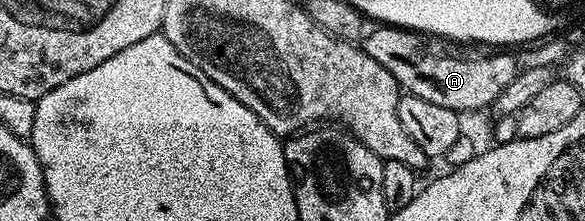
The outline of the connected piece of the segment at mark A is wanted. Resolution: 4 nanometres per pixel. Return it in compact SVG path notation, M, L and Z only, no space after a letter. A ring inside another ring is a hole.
M406 30L410 36L410 52L404 54L404 74L398 76L401 91L430 100L457 112L480 110L491 107L492 101L510 84L514 75L512 58L508 52L488 52L479 54L479 49L450 38L442 38L414 30Z

